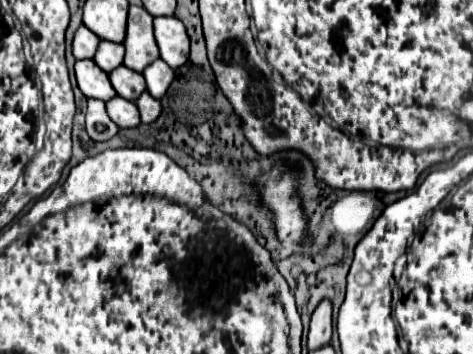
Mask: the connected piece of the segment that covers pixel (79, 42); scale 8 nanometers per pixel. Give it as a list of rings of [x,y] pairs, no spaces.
[[[82,25],[74,35],[72,53],[76,59],[94,59],[98,45],[100,45],[100,37]]]

